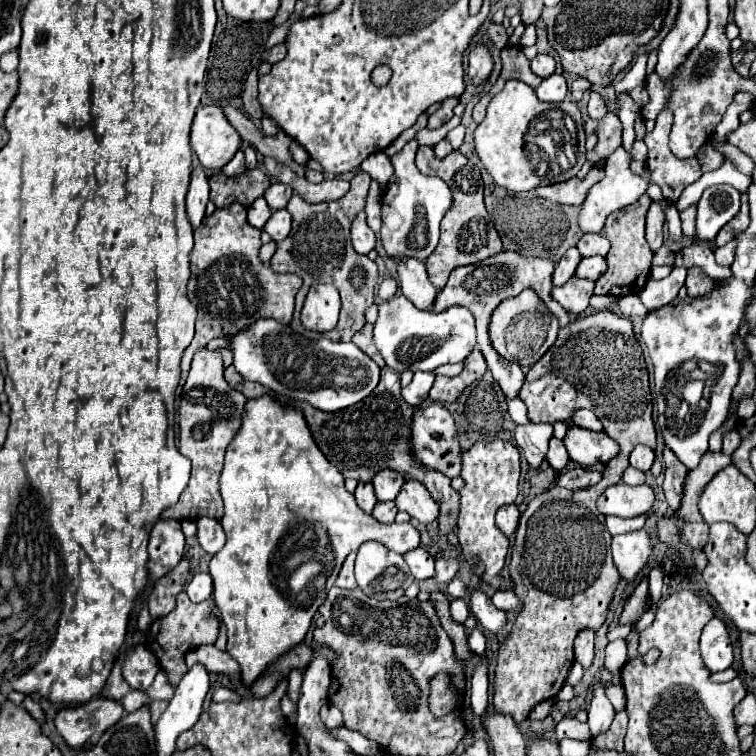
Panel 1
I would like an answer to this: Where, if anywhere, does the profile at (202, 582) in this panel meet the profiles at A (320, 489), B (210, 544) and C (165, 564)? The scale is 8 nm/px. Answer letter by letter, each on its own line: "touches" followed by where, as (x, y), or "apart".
A: touches (212, 582)
B: apart
C: apart

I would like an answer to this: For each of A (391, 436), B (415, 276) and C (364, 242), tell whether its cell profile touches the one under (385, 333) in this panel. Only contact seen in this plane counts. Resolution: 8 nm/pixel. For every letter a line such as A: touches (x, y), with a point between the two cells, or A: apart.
A: touches (393, 369)
B: touches (413, 303)
C: apart

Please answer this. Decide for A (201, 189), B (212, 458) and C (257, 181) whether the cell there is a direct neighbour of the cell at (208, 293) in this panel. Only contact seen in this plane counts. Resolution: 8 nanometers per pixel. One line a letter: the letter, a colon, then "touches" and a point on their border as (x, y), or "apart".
A: touches (200, 224)
B: touches (192, 358)
C: touches (231, 203)

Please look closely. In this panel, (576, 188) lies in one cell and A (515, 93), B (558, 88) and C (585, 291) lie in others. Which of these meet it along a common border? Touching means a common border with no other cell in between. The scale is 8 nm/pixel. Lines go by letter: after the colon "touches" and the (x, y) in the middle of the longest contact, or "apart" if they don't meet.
A: touches (553, 183)
B: apart
C: apart

